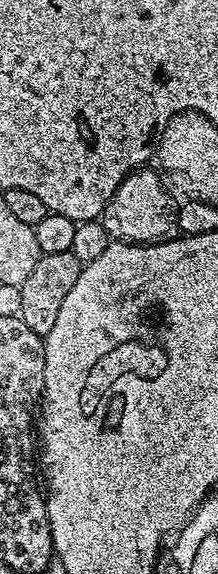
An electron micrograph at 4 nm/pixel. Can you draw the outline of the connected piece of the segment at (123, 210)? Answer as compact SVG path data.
M135 169L120 181L116 193L104 205L100 222L111 240L120 243L160 243L178 231L178 205L161 175L154 169Z

